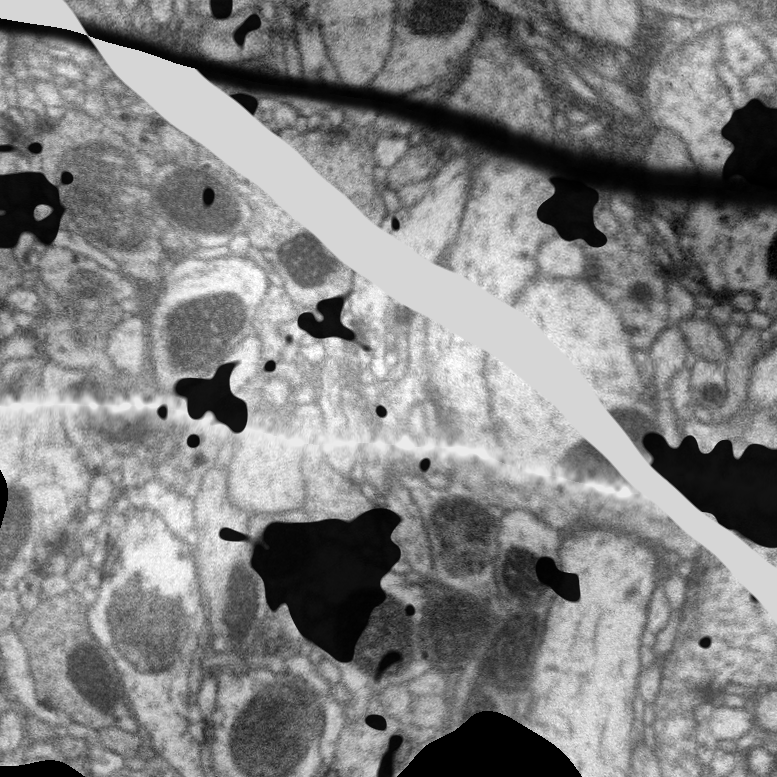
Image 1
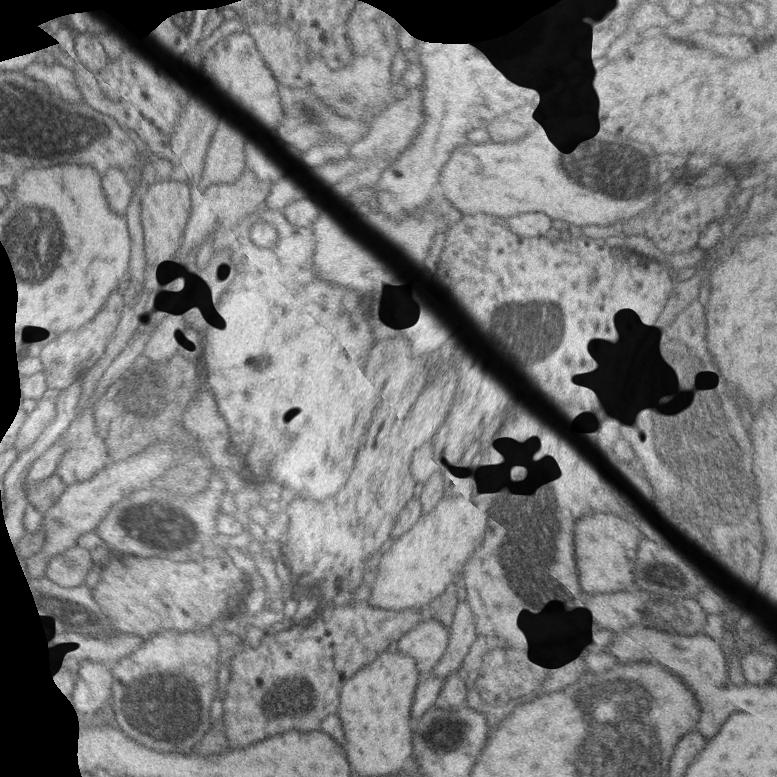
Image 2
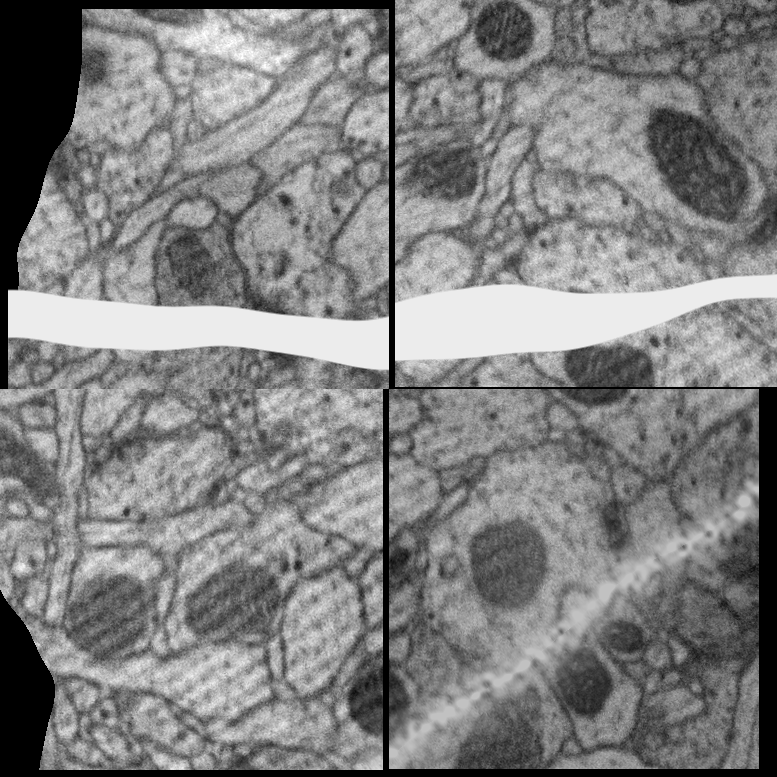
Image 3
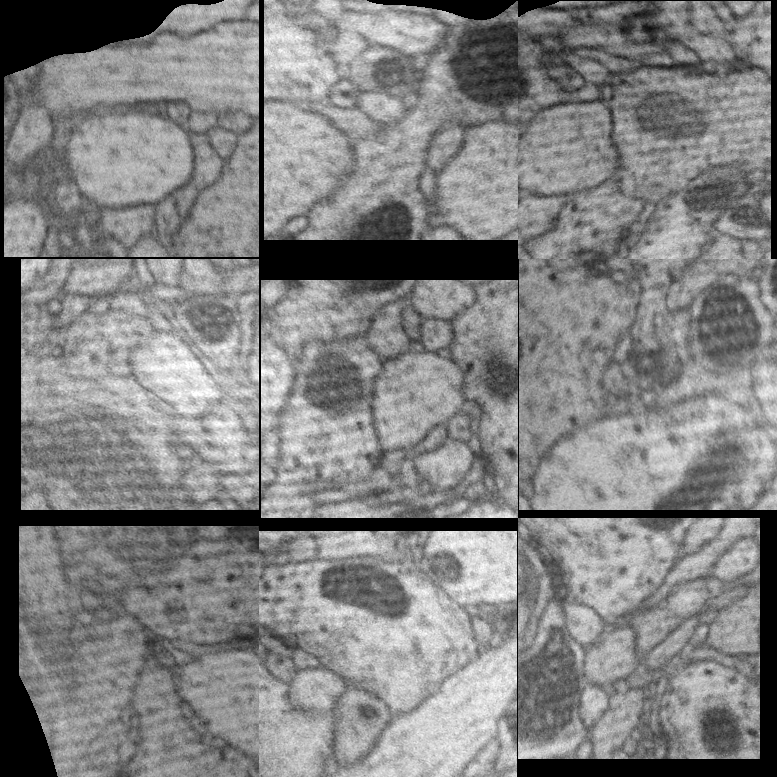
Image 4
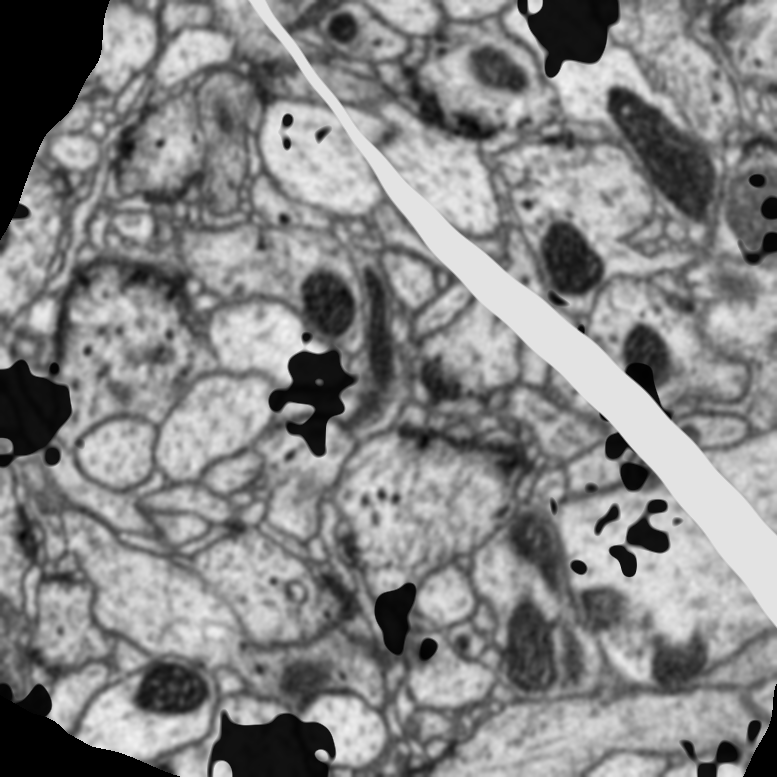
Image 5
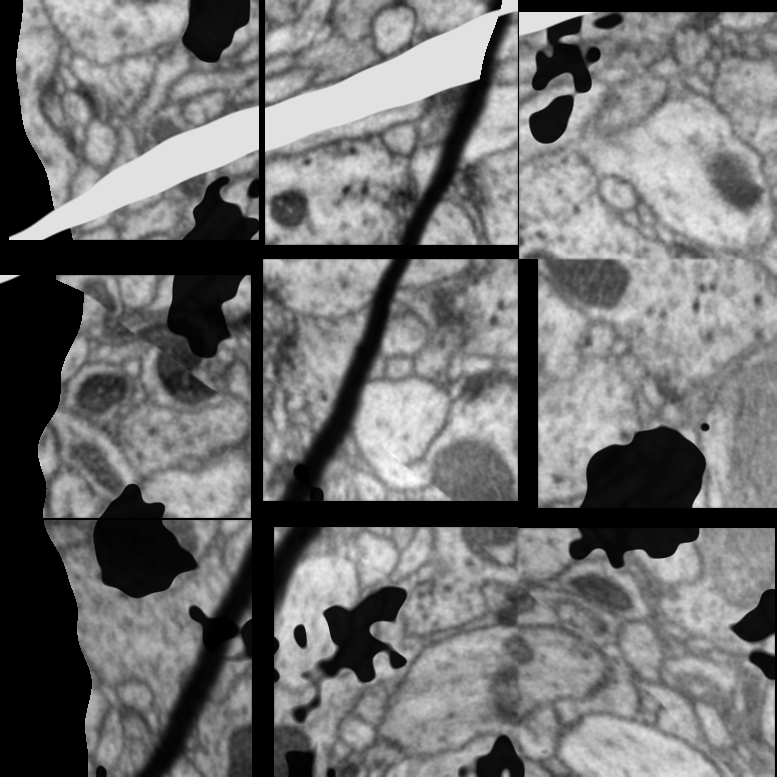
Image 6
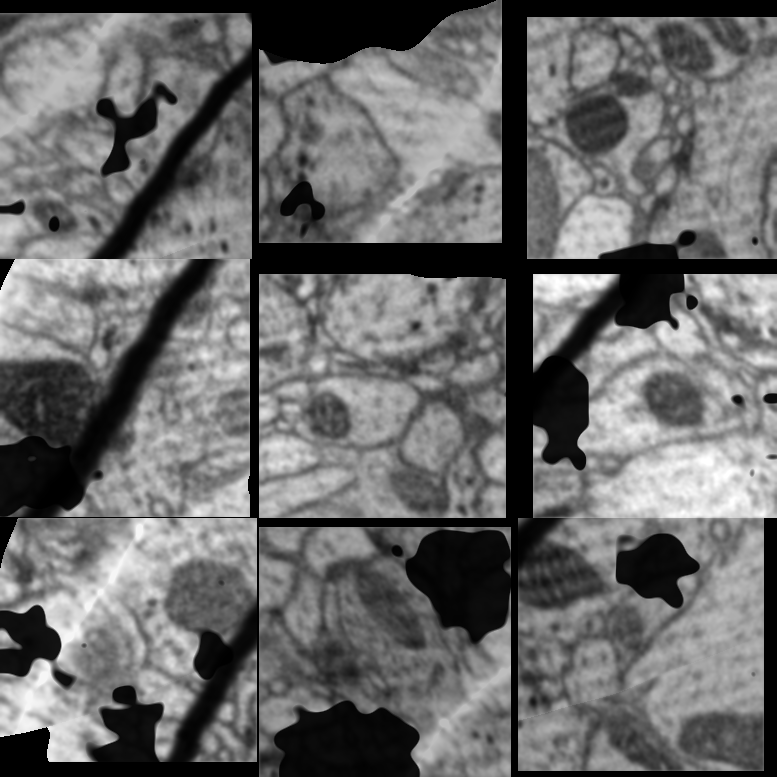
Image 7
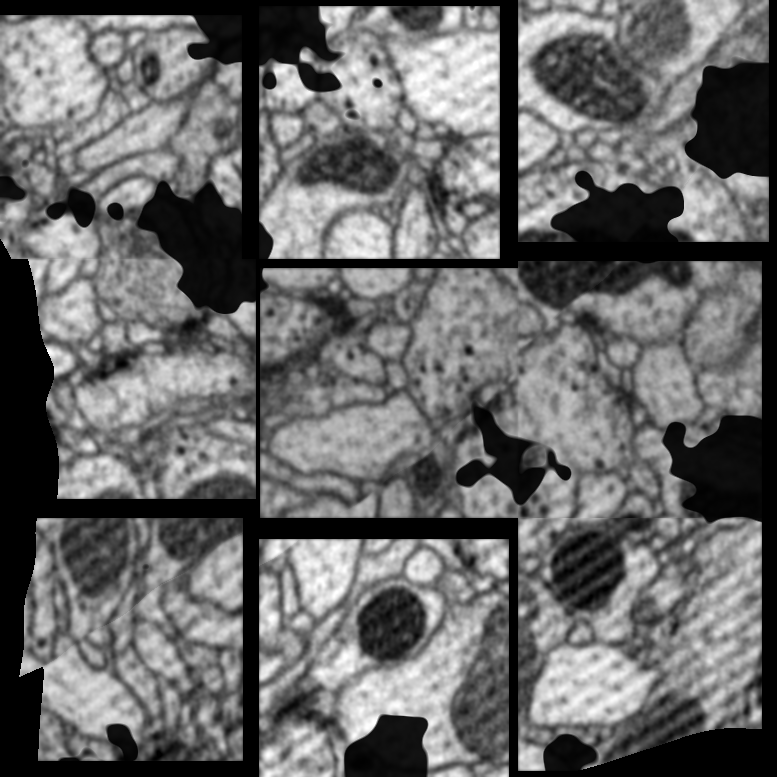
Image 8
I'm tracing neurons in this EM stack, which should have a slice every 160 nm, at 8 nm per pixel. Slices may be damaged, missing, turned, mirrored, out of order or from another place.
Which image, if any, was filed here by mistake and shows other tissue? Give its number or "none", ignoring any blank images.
1

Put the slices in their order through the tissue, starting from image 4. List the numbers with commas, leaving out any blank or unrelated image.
4, 6, 2, 3, 8, 7, 5

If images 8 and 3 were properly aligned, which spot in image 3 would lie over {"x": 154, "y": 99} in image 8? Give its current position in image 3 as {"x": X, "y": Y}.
{"x": 200, "y": 126}

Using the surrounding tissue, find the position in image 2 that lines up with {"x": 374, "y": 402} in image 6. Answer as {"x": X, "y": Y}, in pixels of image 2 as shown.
{"x": 435, "y": 539}

